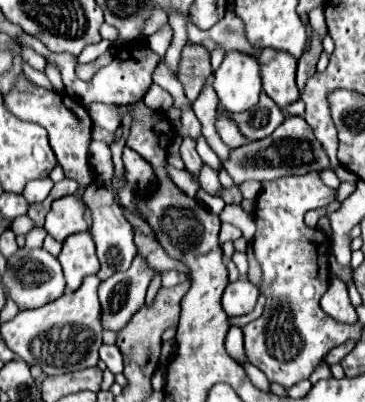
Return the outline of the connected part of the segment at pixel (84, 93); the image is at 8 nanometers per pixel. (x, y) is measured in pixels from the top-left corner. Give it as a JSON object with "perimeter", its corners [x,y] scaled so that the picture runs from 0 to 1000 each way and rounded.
{"perimeter":[[[60,82],[55,92],[44,92],[44,107],[55,117],[82,117],[93,122],[104,137],[115,137],[126,152],[137,152],[148,167],[159,167],[170,197],[175,197],[175,221],[184,236],[192,236],[197,246],[219,251],[227,264],[238,264],[252,251],[268,251],[268,256],[290,256],[290,261],[356,261],[356,256],[373,256],[395,241],[395,231],[405,226],[405,216],[416,211],[416,177],[422,167],[433,162],[438,142],[427,132],[416,132],[416,122],[405,122],[400,107],[362,107],[362,112],[340,112],[318,127],[318,142],[307,147],[301,162],[279,167],[263,192],[252,192],[252,201],[219,201],[203,182],[203,167],[208,167],[208,142],[192,137],[192,132],[142,132],[132,122],[121,122],[115,102],[104,102],[99,92],[82,92],[71,82]]]}

